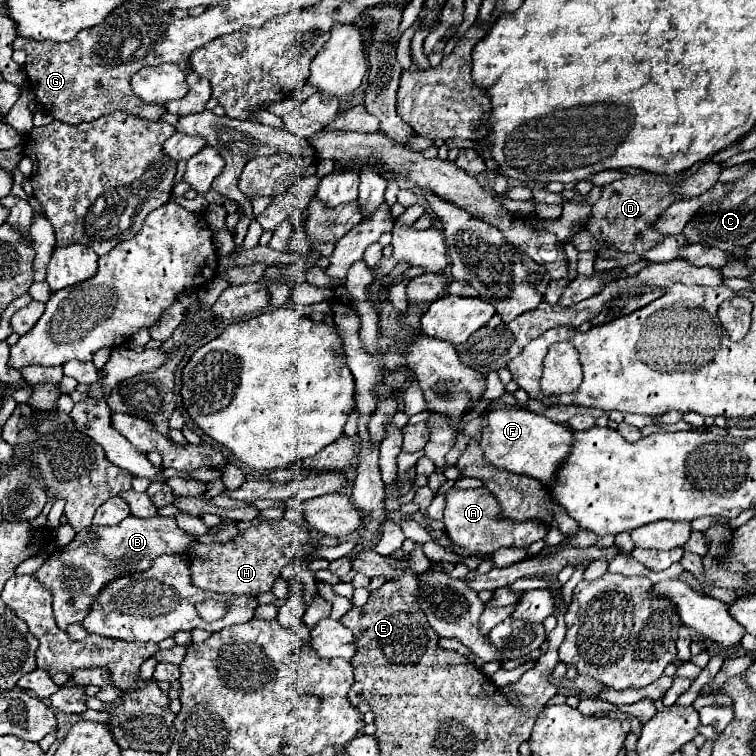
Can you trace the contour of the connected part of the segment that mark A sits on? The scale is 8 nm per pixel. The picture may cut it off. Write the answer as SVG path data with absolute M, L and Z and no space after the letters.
M448 488L446 492L446 508L444 508L444 524L448 538L472 552L496 552L498 548L528 548L532 542L546 538L548 526L540 520L524 520L524 522L512 522L508 518L502 518L498 500L486 490L458 490Z

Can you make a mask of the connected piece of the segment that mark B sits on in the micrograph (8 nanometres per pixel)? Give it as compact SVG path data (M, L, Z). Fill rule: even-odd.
M128 516L116 526L88 526L74 536L74 540L62 550L60 556L48 558L44 566L36 572L38 580L52 590L54 596L54 618L58 628L66 630L74 622L82 622L96 600L96 594L104 584L118 576L146 570L154 558L162 554L186 554L194 540L176 526L172 516L152 516L134 518Z

